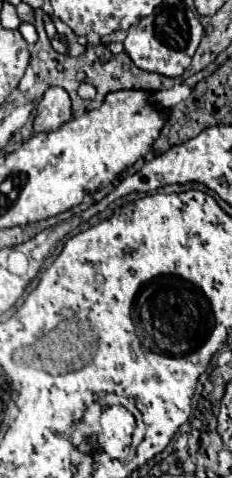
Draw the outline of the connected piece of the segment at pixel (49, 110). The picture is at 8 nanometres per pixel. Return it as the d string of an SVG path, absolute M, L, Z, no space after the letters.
M52 86L46 90L42 100L36 108L34 118L34 132L50 132L56 130L60 124L68 122L72 118L70 110L70 96L64 88Z

